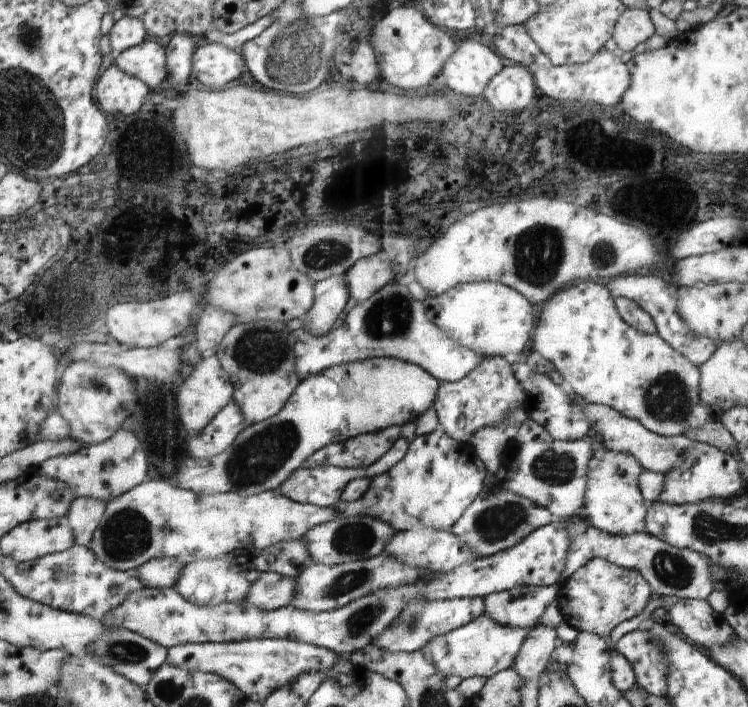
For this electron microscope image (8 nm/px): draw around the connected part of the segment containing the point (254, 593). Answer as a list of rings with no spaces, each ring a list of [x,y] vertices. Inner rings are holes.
[[[272,571],[261,572],[260,578],[253,584],[252,590],[240,604],[254,605],[266,611],[276,610],[290,605],[295,593],[295,580],[280,576]]]

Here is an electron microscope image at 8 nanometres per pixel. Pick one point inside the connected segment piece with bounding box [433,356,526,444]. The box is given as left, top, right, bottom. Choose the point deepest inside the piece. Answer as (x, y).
(484, 397)

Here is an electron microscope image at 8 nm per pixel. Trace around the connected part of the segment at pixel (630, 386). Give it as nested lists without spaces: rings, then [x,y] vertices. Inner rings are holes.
[[[578,281],[574,282],[572,286],[564,287],[558,291],[548,302],[544,303],[541,307],[537,308],[538,320],[534,328],[534,336],[530,340],[529,350],[540,353],[546,360],[549,360],[553,364],[553,368],[556,372],[563,376],[565,387],[570,391],[583,405],[589,405],[596,403],[599,405],[608,405],[617,410],[620,414],[627,416],[628,418],[637,420],[645,426],[648,430],[664,435],[667,437],[673,437],[676,435],[685,434],[688,430],[700,428],[706,421],[710,420],[709,408],[701,404],[700,397],[700,372],[697,366],[694,366],[685,356],[677,353],[662,337],[656,332],[654,334],[645,333],[630,324],[626,324],[620,313],[617,311],[616,300],[611,296],[609,289],[601,282],[594,281]]]

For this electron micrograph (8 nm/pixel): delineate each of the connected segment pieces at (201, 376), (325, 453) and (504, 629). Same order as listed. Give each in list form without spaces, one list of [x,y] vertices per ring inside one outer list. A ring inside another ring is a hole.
[[[216,355],[202,359],[196,366],[188,368],[181,381],[181,387],[177,389],[177,405],[188,436],[196,436],[220,414],[232,401],[233,389],[232,378],[222,368]]]
[[[401,426],[385,428],[374,434],[366,432],[348,440],[344,444],[328,443],[320,450],[310,455],[302,463],[302,468],[309,469],[315,466],[335,467],[367,467],[376,463],[378,459],[400,438]]]
[[[484,614],[464,627],[430,639],[421,651],[443,676],[456,675],[461,679],[471,676],[488,678],[513,666],[528,634],[529,630],[498,624]]]

